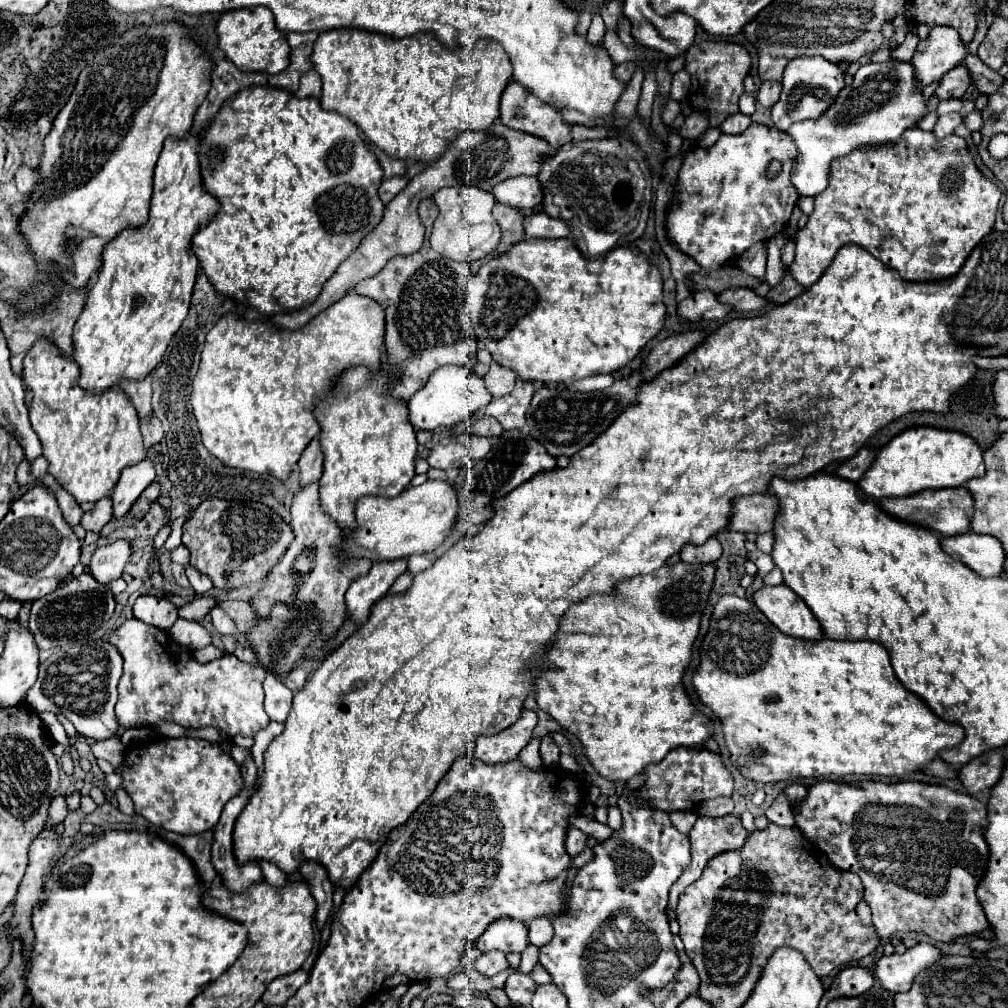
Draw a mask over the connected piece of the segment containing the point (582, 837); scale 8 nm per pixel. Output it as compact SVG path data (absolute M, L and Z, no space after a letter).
M569 827L567 829L567 837L565 837L565 849L571 857L575 857L583 847L585 847L585 841L587 841L587 835L575 827Z

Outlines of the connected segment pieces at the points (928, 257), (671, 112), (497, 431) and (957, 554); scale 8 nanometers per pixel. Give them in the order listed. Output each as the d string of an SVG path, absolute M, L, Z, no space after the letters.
M917 127L913 129L907 129L899 141L895 141L893 145L861 145L861 149L853 149L853 153L845 155L845 157L839 157L837 161L831 163L829 167L829 185L823 193L819 193L815 197L815 209L813 213L809 215L809 221L803 229L799 229L799 233L795 235L795 261L789 265L789 273L793 275L793 279L797 283L801 283L803 287L811 287L821 275L823 271L831 265L835 253L839 247L847 245L847 243L855 243L859 247L863 247L865 251L869 251L873 257L877 257L879 261L883 261L885 265L889 265L891 269L897 269L899 275L905 279L905 281L943 281L943 279L949 279L953 275L957 275L957 271L963 267L965 259L969 257L969 253L975 249L975 245L993 229L995 225L995 215L997 215L997 205L999 205L999 199L1001 199L1001 191L999 187L989 181L977 167L975 167L975 161L968 150L968 145L965 139L950 134L945 138L938 140L933 137L931 131L921 131Z
M669 99L667 103L665 103L665 109L663 109L663 113L661 113L661 119L663 119L663 123L665 125L669 125L677 115L679 115L679 111L681 111L681 105L677 103L677 101L673 101L673 99Z
M483 415L477 421L473 421L473 433L475 435L485 435L485 437L495 437L495 435L501 435L503 429L501 429L497 419Z
M967 531L957 537L943 537L941 547L945 553L965 563L981 577L1003 575L1005 551L1001 543L991 535L977 535Z

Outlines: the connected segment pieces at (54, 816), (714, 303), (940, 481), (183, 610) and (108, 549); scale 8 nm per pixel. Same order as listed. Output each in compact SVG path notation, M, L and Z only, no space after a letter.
M55 797L55 799L51 801L51 805L49 805L49 811L47 811L45 829L63 823L65 817L67 817L67 805L65 805L65 799L63 799L63 797Z
M695 291L691 297L677 303L677 315L691 323L723 319L729 315L729 311L731 309L727 305L717 301L717 295L713 295L713 291Z
M911 427L893 437L875 455L871 467L857 485L865 495L879 501L883 497L909 497L925 489L963 487L969 479L983 475L983 451L969 435L935 427Z
M197 597L179 608L178 615L190 621L199 622L215 605L217 605L217 601L213 597Z
M111 541L103 547L97 547L93 553L87 569L99 581L101 585L107 585L113 579L119 579L123 575L123 565L127 563L131 555L131 547L127 541Z

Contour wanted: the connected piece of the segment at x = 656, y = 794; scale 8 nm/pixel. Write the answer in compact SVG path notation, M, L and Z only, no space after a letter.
M679 747L665 755L663 761L655 765L647 765L643 769L647 781L641 789L641 797L647 805L657 807L661 811L695 811L703 801L713 797L731 797L733 793L733 777L721 761L721 755L711 753L703 747L687 749Z

